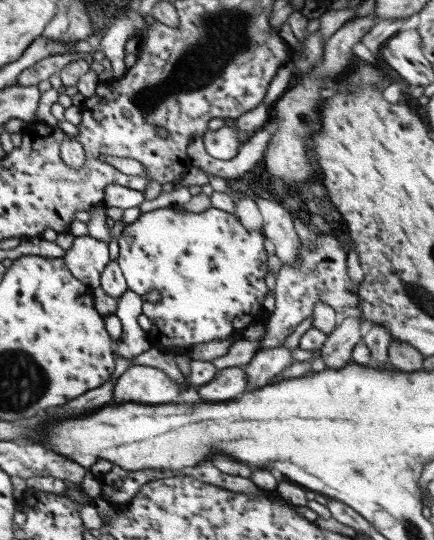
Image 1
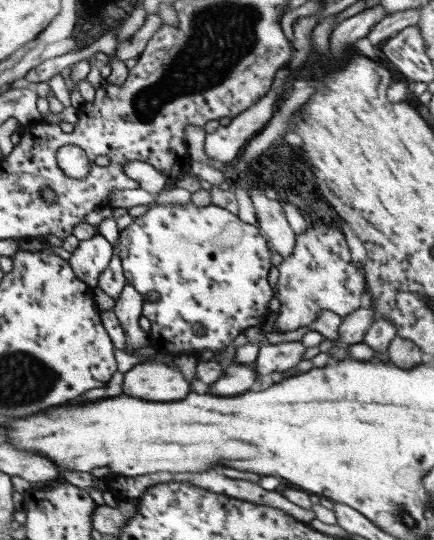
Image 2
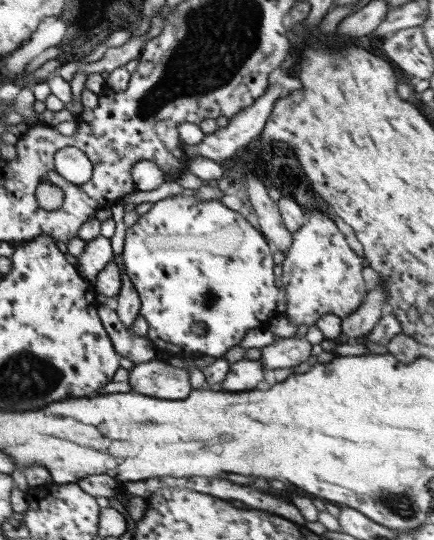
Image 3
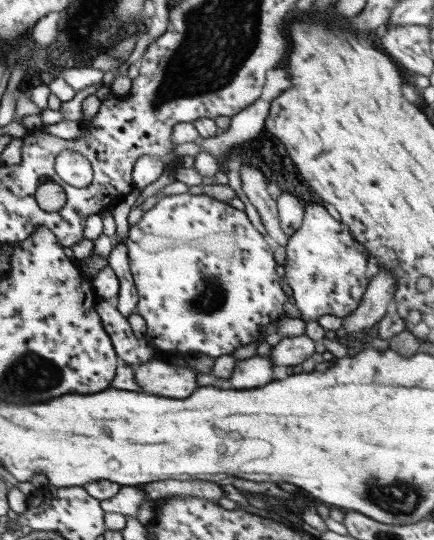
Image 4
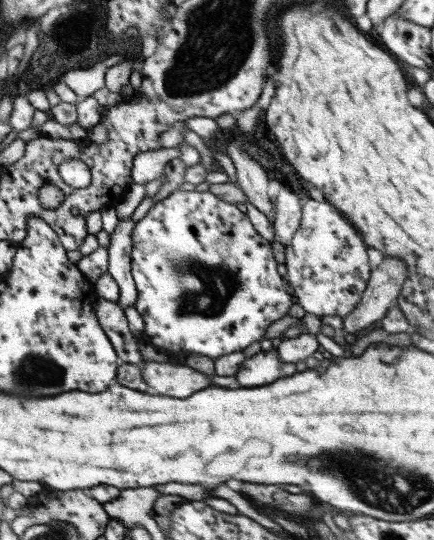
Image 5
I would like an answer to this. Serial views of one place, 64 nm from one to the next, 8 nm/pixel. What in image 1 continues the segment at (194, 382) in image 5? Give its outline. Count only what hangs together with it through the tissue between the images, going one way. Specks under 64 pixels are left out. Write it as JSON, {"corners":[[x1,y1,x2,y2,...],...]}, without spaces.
{"corners":[[131,364,116,378,110,400,111,404,161,405,176,402,179,392,185,388,185,384,172,381,157,366]]}

